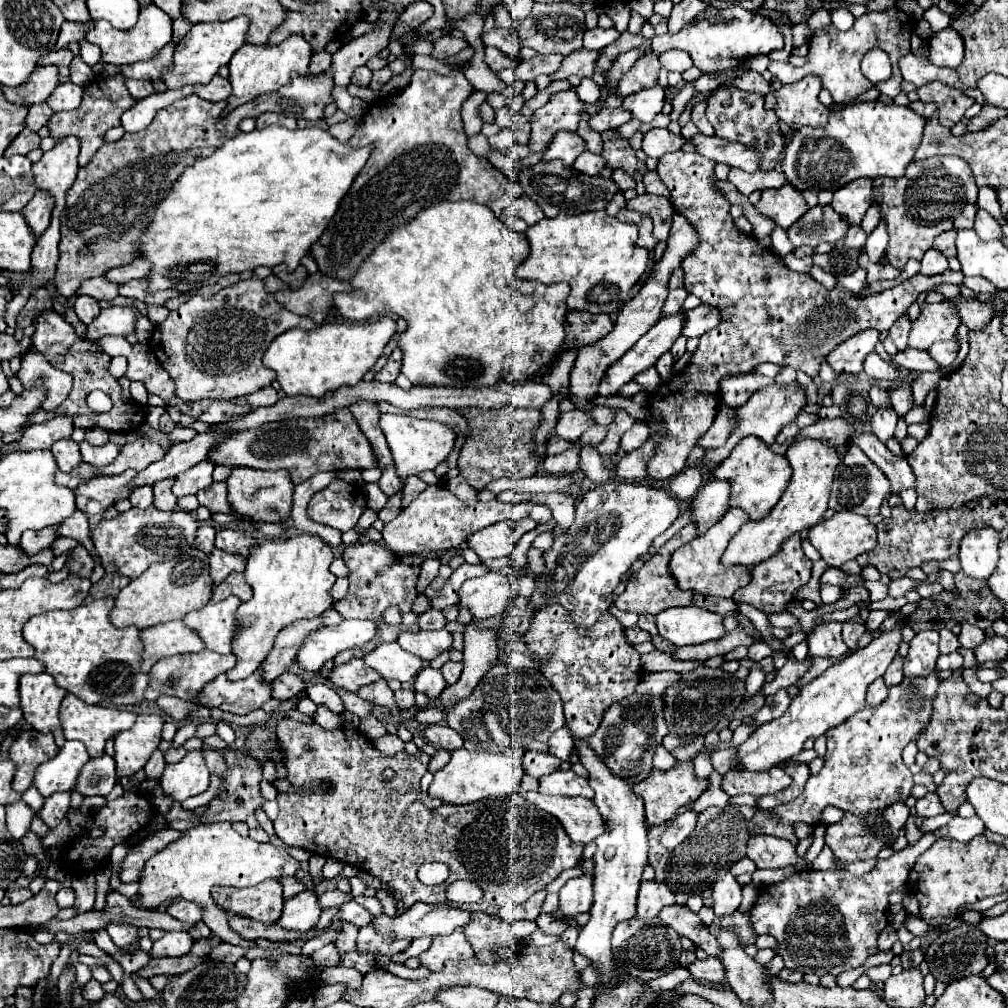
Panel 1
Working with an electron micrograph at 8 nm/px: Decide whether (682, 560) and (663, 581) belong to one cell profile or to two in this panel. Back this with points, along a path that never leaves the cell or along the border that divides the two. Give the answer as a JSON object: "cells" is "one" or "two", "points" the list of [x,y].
{"cells":"two","points":[[698,534],[697,538],[681,546],[672,555],[669,568],[670,573],[677,580],[681,590],[696,590],[698,593],[706,594]]}

